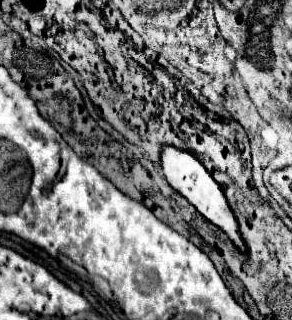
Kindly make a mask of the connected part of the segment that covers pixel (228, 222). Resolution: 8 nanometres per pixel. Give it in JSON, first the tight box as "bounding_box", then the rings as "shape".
{"bounding_box":[160,144,246,252],"shape":[[[164,144],[162,150],[160,150],[160,168],[162,168],[162,174],[166,178],[166,182],[180,194],[184,196],[206,220],[210,220],[212,224],[216,224],[218,228],[222,228],[228,238],[242,250],[246,252],[244,248],[244,242],[238,234],[238,224],[236,224],[236,218],[224,198],[224,192],[222,188],[214,182],[214,178],[208,174],[208,170],[200,164],[200,160],[196,160],[188,150],[182,150],[182,148],[174,148],[174,146],[168,146]]]}

